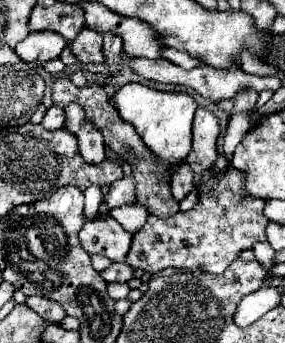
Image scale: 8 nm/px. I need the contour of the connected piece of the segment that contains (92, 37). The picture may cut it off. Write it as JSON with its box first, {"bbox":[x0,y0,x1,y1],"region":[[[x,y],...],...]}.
{"bbox":[68,28,104,64],"region":[[[84,28],[78,40],[74,40],[74,44],[68,44],[68,46],[80,64],[102,64],[104,60],[100,34],[90,28]]]}

